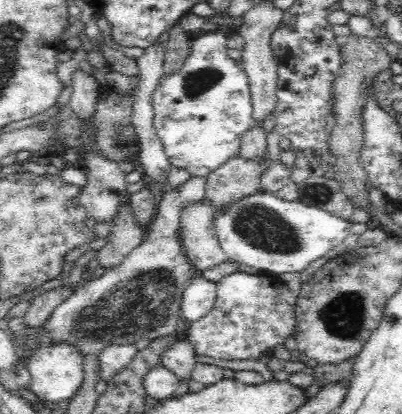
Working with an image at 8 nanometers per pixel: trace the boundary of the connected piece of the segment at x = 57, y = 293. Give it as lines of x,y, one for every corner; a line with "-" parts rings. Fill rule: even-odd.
62,285
32,298
25,315
23,315
25,329
35,329
43,325
47,321
47,317
51,317
51,312
63,303
74,292
74,289
75,287
71,285

